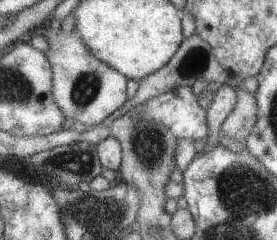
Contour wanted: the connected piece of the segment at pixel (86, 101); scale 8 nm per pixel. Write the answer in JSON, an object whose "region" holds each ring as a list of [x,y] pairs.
{"region":[[[48,27],[43,37],[48,44],[48,49],[43,52],[43,55],[47,57],[51,69],[51,97],[55,105],[61,109],[61,113],[65,115],[68,125],[79,121],[85,126],[95,126],[126,103],[127,78],[109,65],[101,63],[85,47],[85,43],[81,41],[75,29],[65,33],[61,29],[52,32]]]}

